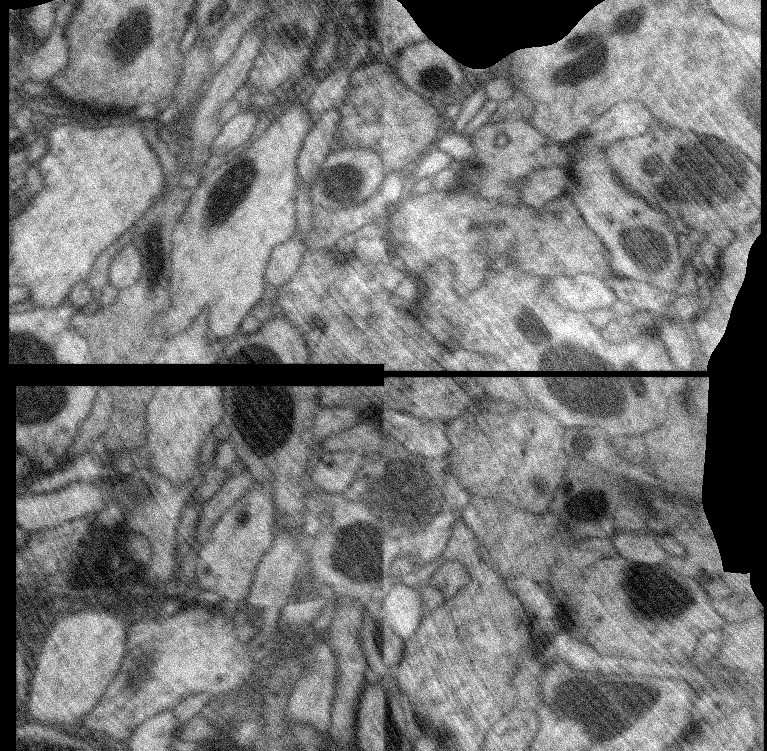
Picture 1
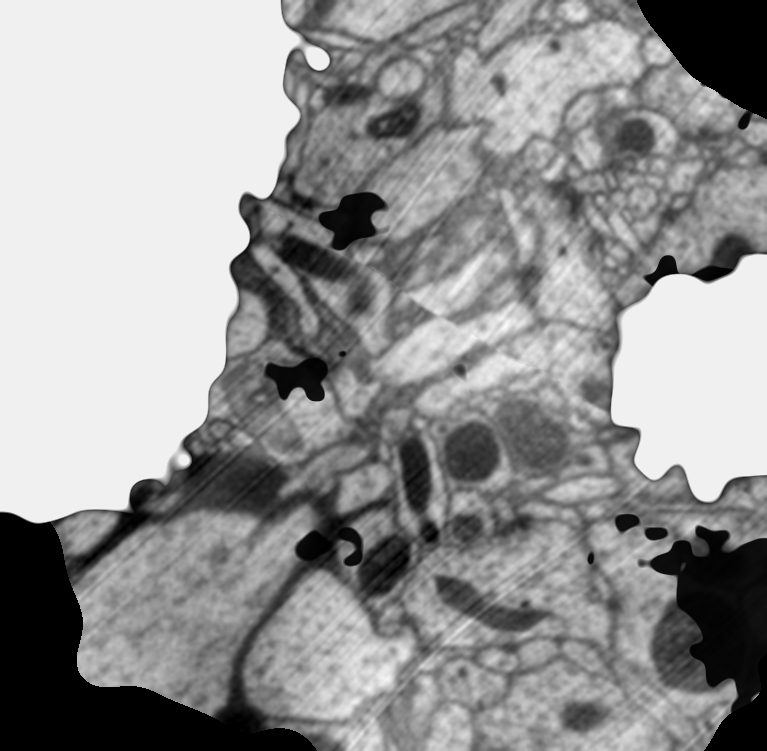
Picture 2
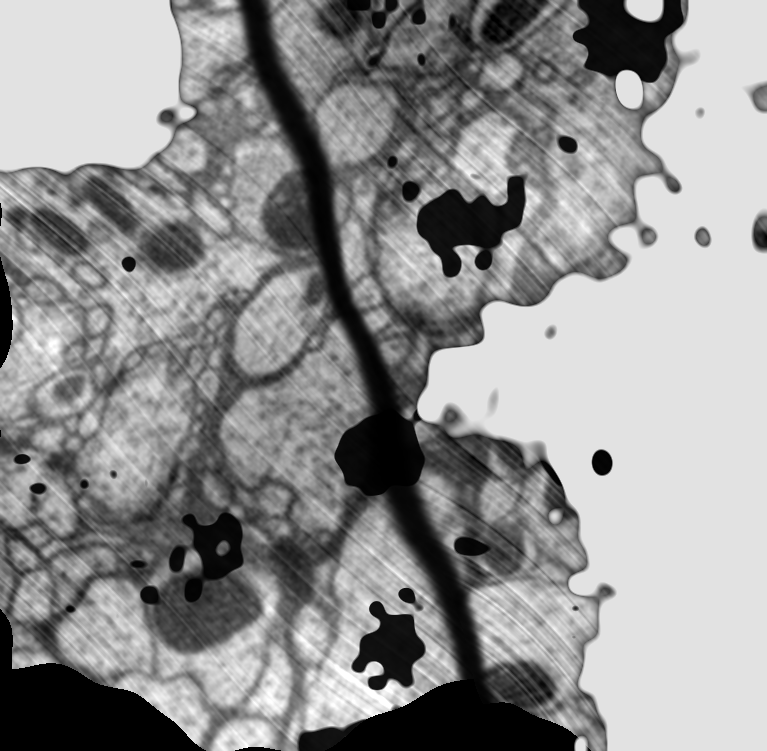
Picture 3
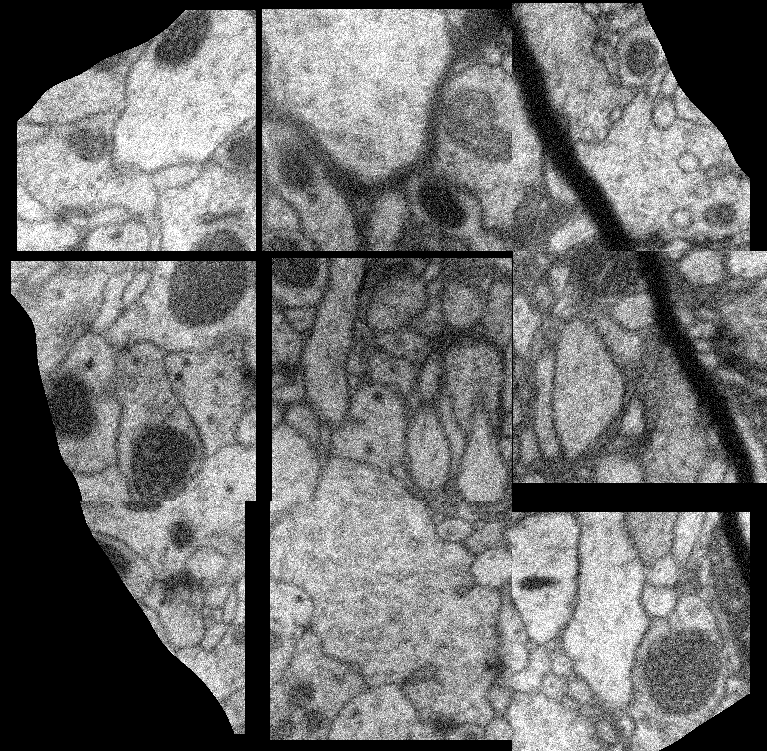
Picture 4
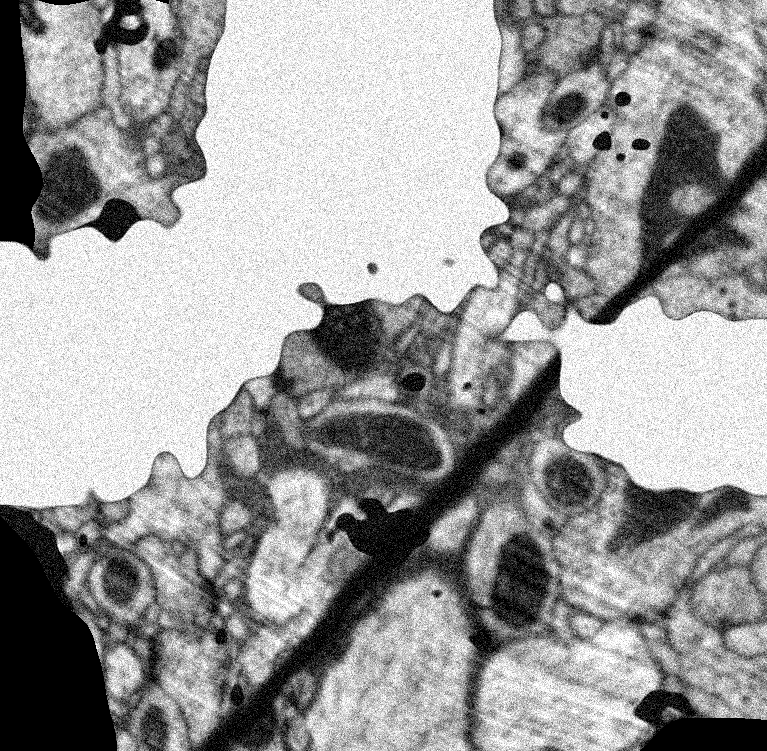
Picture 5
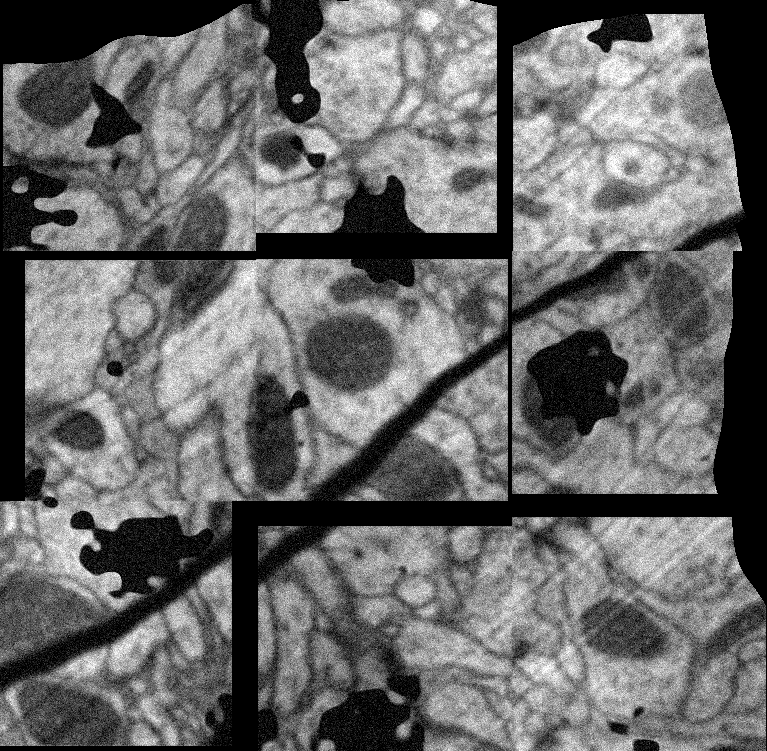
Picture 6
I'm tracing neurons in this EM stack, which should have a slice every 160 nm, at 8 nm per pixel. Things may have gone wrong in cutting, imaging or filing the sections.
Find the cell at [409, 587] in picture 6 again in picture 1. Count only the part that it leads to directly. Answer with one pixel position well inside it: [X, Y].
[402, 611]

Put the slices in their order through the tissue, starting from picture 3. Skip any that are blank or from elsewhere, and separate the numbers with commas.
3, 4, 5, 2, 1, 6

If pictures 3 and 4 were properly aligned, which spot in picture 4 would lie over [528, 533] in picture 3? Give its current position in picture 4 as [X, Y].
[235, 197]

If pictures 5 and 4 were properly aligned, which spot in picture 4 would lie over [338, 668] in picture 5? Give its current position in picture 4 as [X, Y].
[430, 18]

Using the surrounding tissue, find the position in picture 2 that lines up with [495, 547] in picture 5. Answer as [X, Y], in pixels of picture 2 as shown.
[395, 519]

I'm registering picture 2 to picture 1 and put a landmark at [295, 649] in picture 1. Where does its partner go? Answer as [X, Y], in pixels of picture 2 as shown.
[340, 461]

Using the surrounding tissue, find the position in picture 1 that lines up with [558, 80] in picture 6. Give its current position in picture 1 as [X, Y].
[561, 122]

